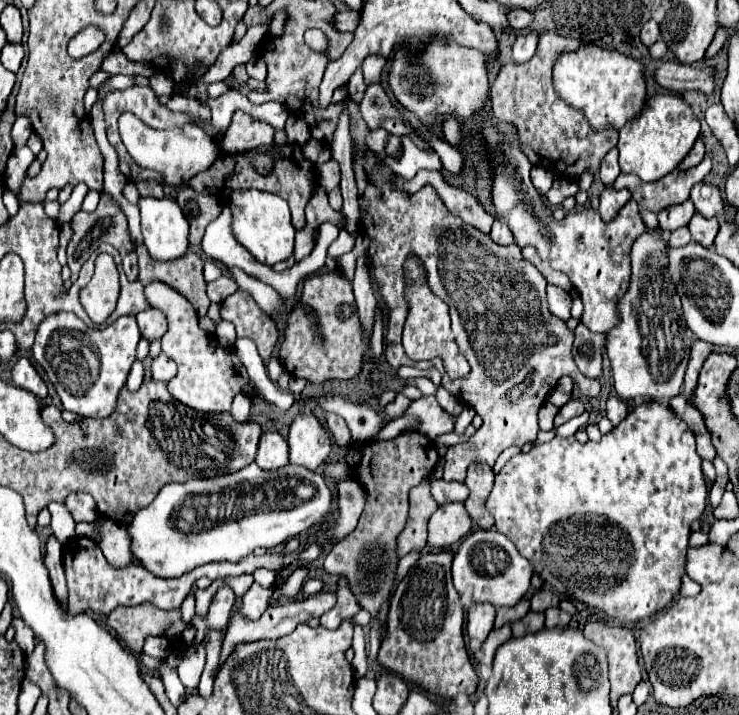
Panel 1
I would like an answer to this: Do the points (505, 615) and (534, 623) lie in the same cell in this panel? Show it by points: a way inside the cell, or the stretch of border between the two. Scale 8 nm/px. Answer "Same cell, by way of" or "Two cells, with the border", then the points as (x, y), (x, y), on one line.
Two cells, with the border (510, 624), (525, 617), (525, 615), (530, 610)

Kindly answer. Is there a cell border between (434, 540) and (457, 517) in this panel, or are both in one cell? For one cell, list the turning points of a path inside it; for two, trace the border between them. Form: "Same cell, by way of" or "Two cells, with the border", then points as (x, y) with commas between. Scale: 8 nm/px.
Same cell, by way of (441, 524)

